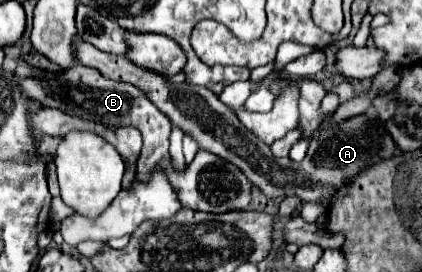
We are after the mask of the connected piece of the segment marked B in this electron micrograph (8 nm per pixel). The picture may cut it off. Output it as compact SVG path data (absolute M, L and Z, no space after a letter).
M18 62L16 66L16 80L20 82L24 94L30 100L36 100L50 108L60 108L62 112L68 112L72 116L80 116L86 120L96 120L108 126L134 126L140 130L144 146L142 146L142 158L138 162L138 176L146 178L150 170L158 162L168 162L168 136L172 130L172 124L168 116L164 116L148 96L144 96L140 90L136 90L132 84L116 82L106 76L102 76L96 68L74 64L68 70L62 72L46 72L28 66L26 62Z

